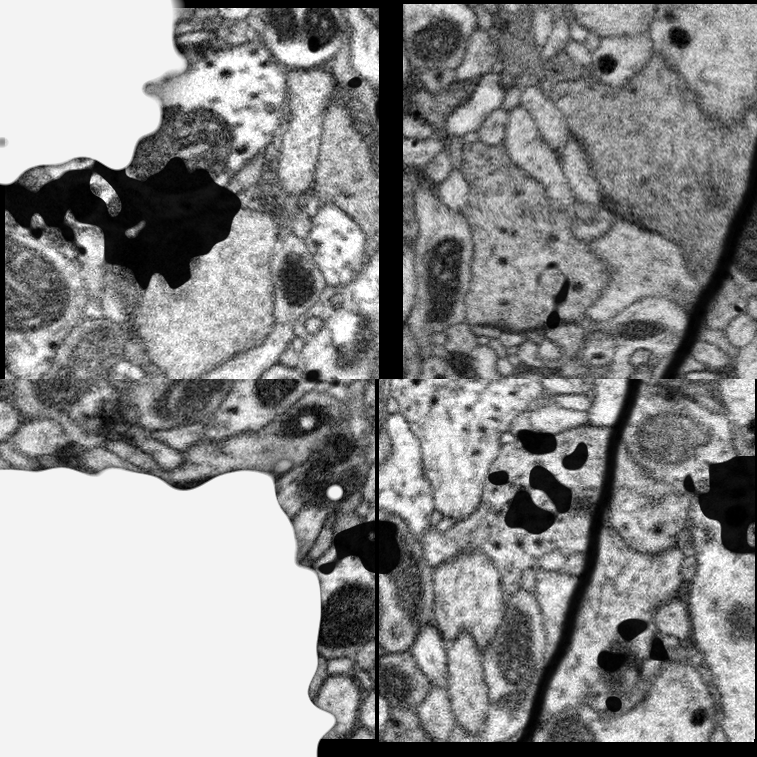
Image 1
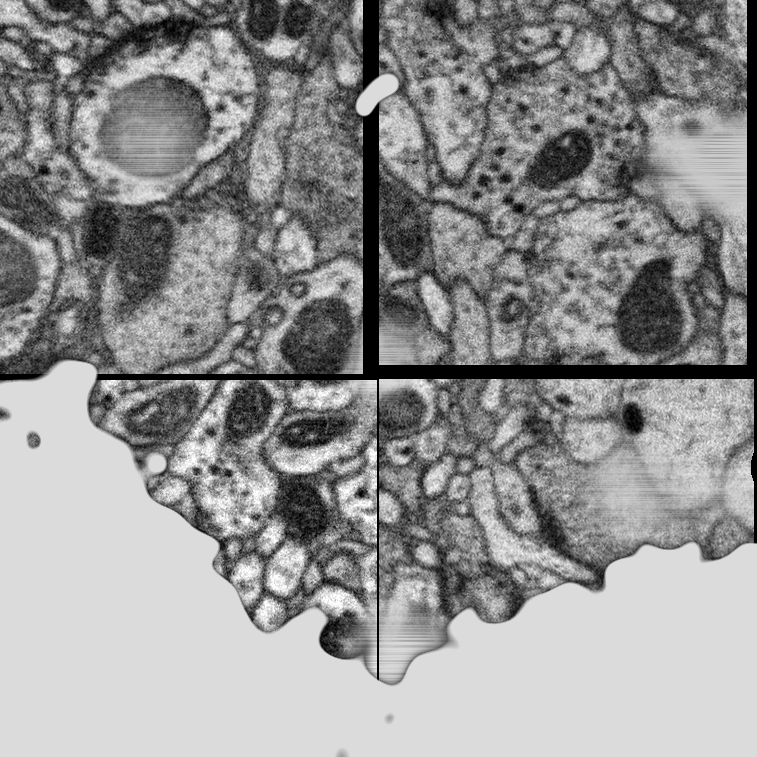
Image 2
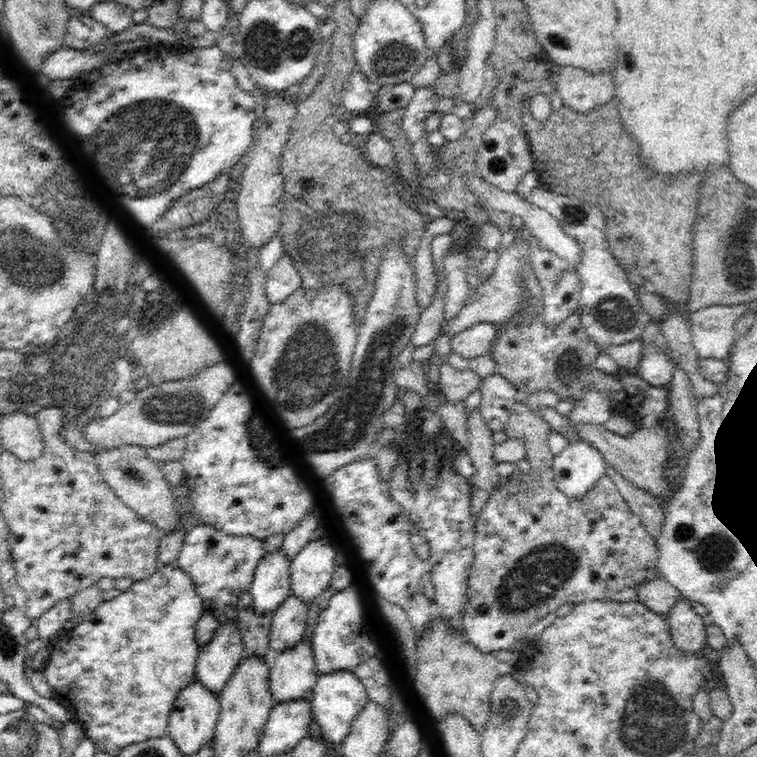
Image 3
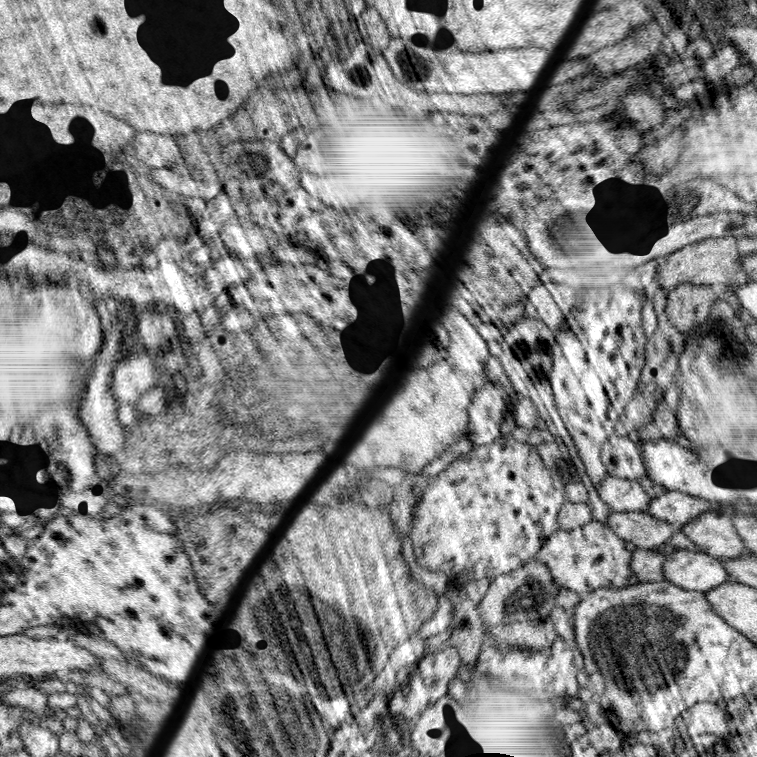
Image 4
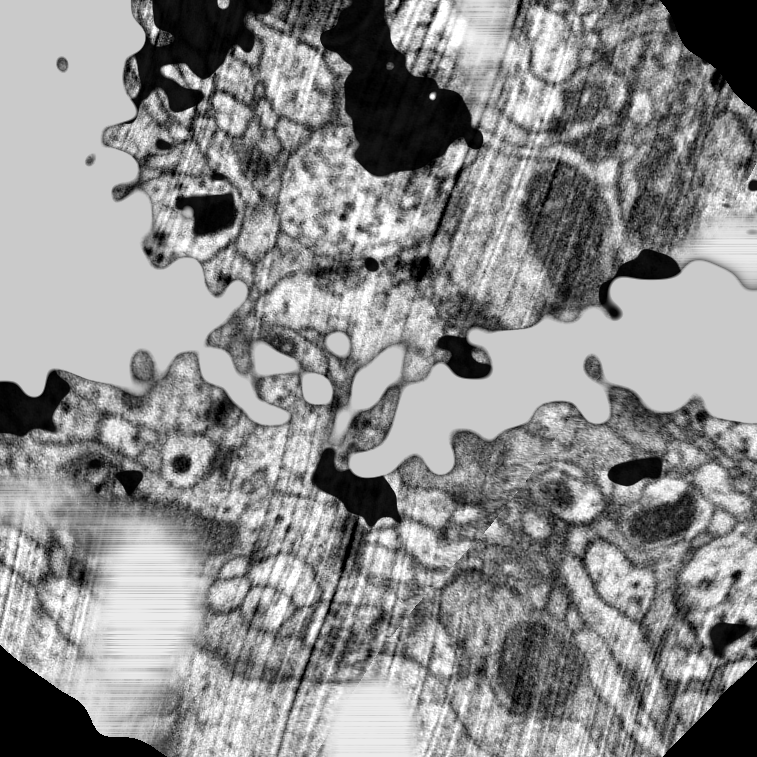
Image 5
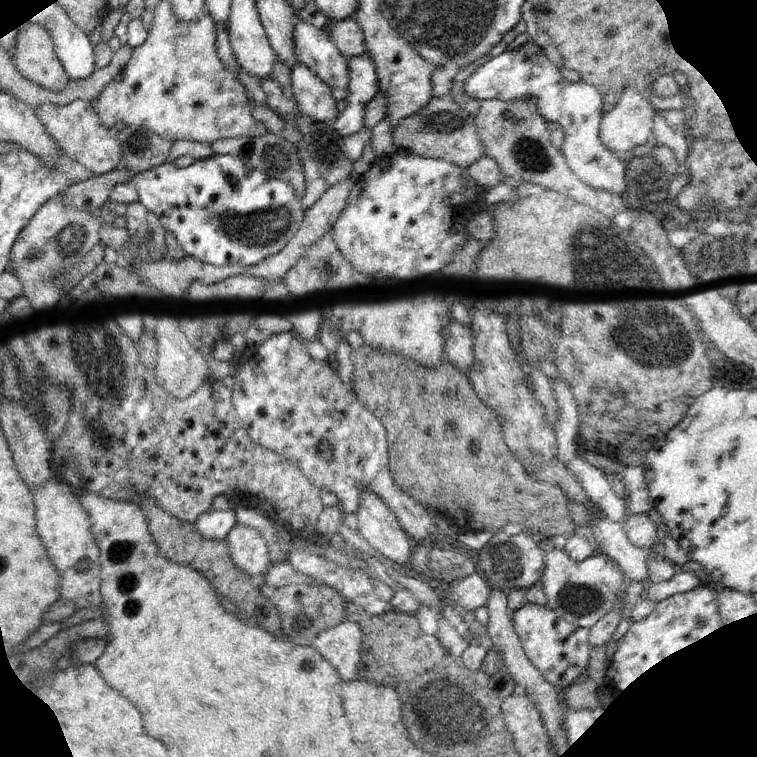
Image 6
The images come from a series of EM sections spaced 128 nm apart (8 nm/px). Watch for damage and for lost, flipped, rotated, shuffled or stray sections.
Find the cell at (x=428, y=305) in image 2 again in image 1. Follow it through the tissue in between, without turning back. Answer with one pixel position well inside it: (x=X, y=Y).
(x=431, y=651)

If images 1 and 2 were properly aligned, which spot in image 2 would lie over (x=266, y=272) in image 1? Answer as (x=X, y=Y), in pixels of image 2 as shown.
(x=229, y=264)

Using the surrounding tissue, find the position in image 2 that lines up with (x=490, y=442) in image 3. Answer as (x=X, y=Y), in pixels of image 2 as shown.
(x=495, y=40)

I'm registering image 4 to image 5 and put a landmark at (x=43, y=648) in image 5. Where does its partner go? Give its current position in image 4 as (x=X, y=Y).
(x=470, y=21)

